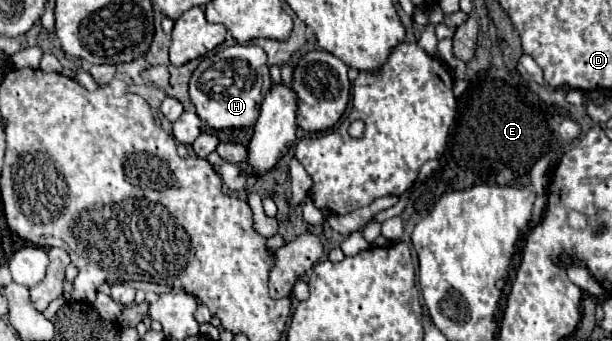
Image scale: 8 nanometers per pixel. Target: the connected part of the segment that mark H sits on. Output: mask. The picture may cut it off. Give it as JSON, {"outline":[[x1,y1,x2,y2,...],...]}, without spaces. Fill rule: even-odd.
{"outline":[[234,45,204,57,190,77,190,101,198,117,212,129,254,127,264,93,272,87,266,53,258,45]]}

